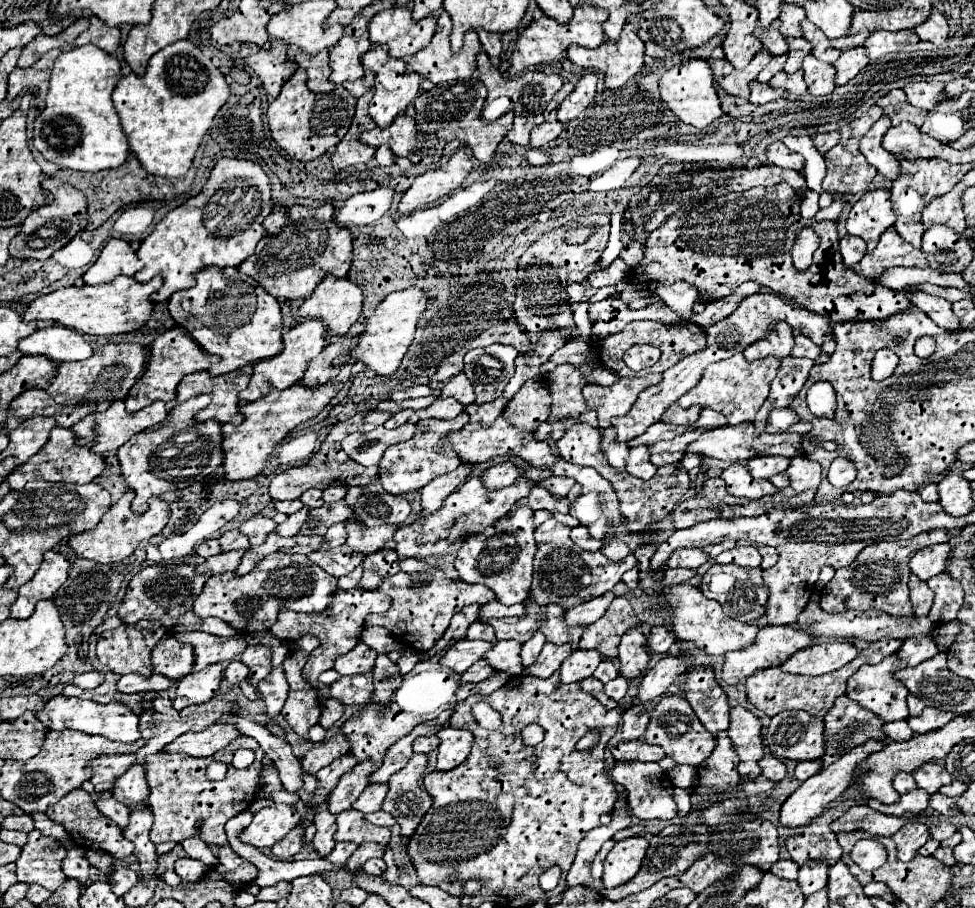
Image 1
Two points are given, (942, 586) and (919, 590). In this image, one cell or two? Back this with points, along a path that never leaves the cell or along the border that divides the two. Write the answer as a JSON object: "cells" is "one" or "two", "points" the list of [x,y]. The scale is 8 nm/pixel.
{"cells":"two","points":[[926,582],[926,584],[929,586],[929,589],[932,589],[932,592],[934,593],[934,603],[927,616]]}

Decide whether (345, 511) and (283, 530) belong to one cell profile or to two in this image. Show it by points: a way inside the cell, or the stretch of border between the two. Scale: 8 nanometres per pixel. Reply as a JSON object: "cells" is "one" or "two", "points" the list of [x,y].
{"cells":"two","points":[[300,534],[301,527],[303,526],[303,523],[306,521],[307,515],[309,514],[310,510]]}

